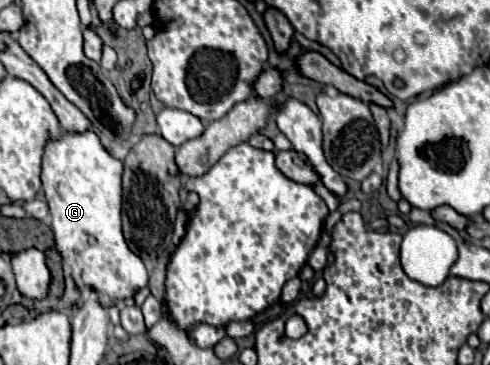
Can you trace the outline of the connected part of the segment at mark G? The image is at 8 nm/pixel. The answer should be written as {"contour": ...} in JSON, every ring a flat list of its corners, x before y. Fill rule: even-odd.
{"contour":[[93,131,75,133,75,135,65,133,61,139,49,141,45,147,41,181,51,211,55,249,59,251,61,259,69,263,71,277,77,289,89,287,101,295,107,295,109,299,119,299,119,301,133,297,149,281,141,257,127,247,121,231,121,173,123,173,123,163,111,157,103,149,99,137]]}

